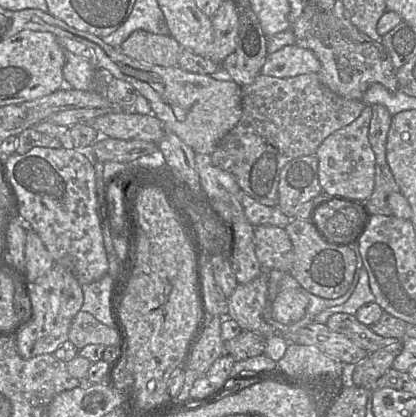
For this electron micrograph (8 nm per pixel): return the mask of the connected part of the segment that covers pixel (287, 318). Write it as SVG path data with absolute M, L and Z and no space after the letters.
M286 273L271 303L272 318L282 324L293 324L305 315L308 303L306 290L290 273Z

